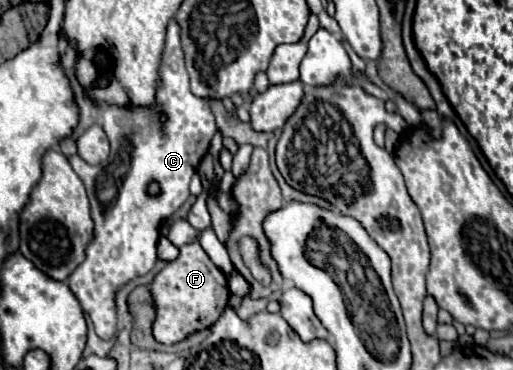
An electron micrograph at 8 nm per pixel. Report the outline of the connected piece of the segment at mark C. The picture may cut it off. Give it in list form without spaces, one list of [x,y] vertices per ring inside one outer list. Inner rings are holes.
[[[169,20],[167,26],[155,106],[107,104],[103,108],[103,128],[111,142],[107,162],[91,166],[79,156],[69,158],[91,200],[95,238],[85,252],[85,262],[69,276],[67,284],[81,308],[91,316],[95,332],[109,340],[113,338],[117,324],[115,290],[125,282],[147,274],[155,266],[161,222],[189,198],[191,176],[209,152],[209,144],[217,132],[209,104],[189,90],[189,76],[185,72],[175,20]],[[151,182],[159,184],[159,194],[147,192]]]

